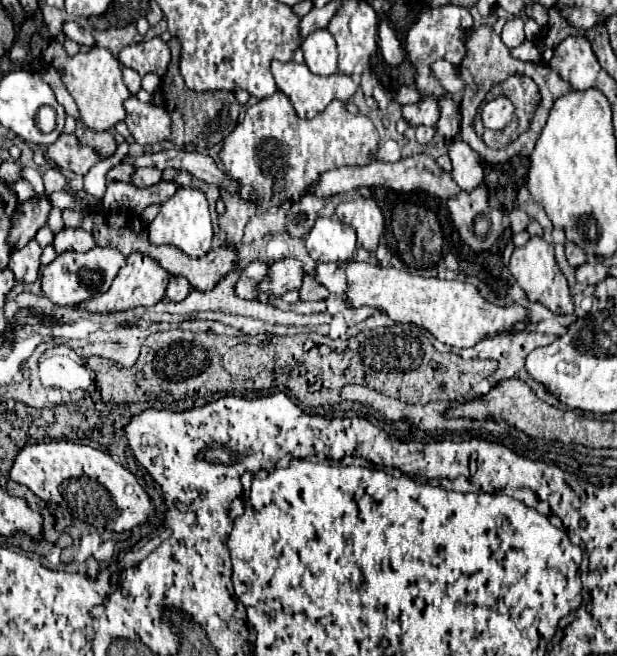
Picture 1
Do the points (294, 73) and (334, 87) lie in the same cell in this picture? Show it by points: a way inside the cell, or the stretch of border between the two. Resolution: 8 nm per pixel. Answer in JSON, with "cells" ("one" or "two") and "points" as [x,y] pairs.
{"cells":"one","points":[[311,90]]}

